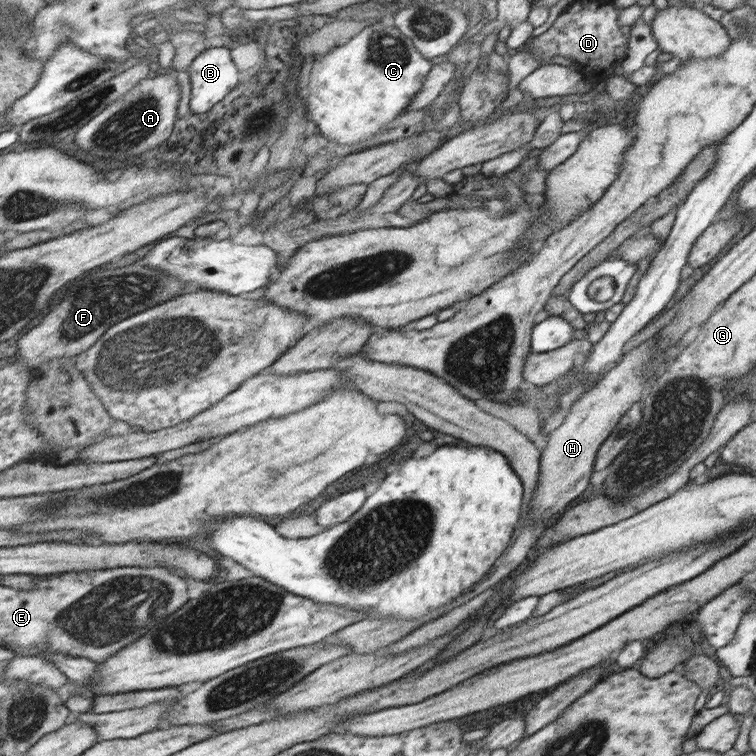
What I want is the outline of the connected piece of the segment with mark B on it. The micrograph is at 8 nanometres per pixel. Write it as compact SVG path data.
M207 46L185 69L190 82L189 112L205 112L237 85L229 49Z

